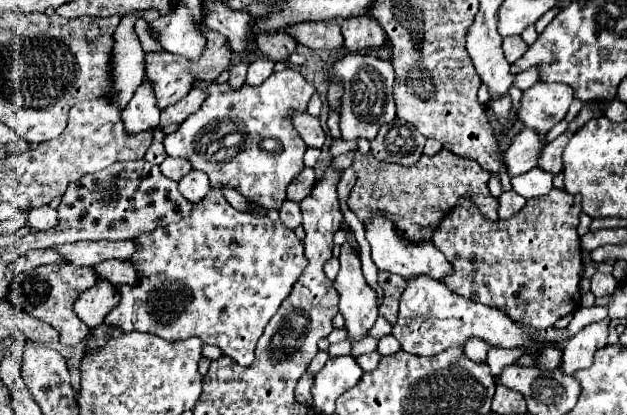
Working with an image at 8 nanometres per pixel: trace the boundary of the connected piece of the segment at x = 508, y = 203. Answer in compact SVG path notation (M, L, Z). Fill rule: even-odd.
M514 190L503 192L499 197L500 207L498 209L499 219L508 219L517 213L526 204L526 199Z

